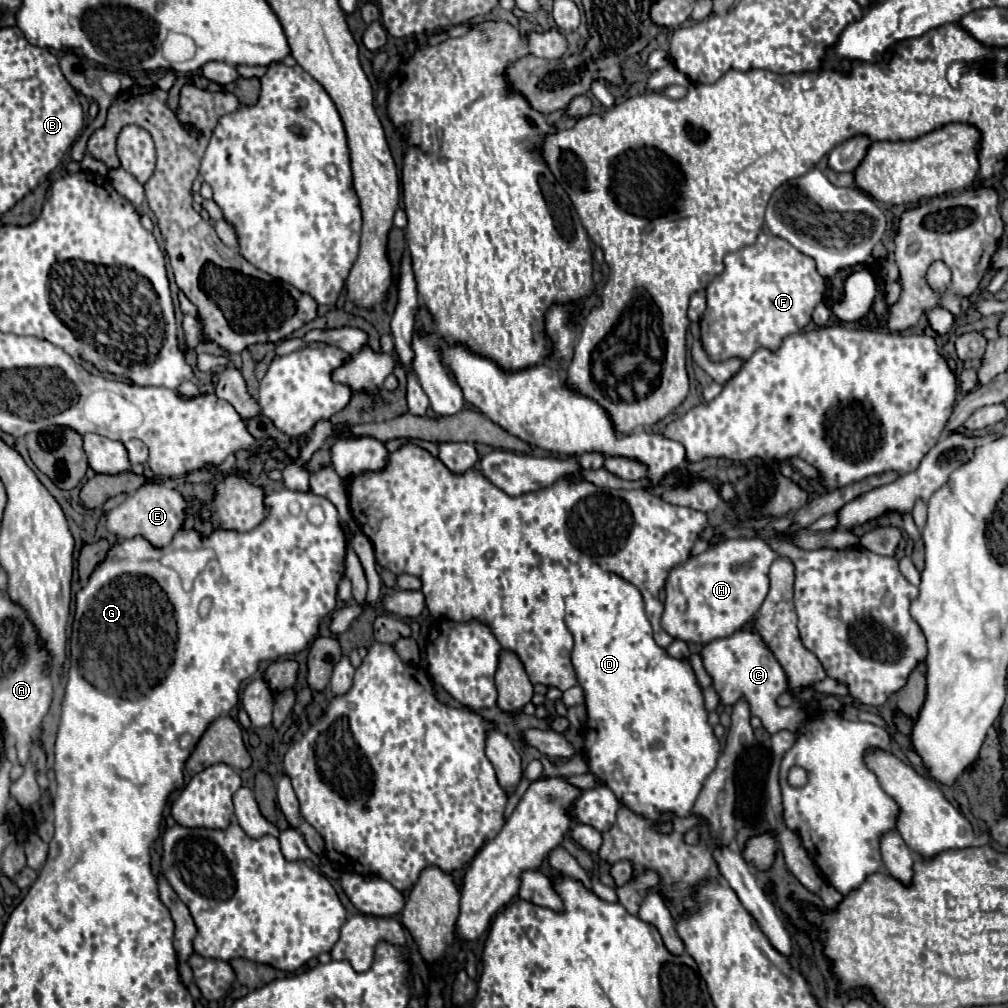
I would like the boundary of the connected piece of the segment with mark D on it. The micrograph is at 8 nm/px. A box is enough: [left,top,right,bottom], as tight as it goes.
[565,564,719,822]

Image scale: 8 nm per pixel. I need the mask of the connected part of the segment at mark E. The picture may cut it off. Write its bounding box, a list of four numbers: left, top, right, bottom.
[105,484,187,548]

